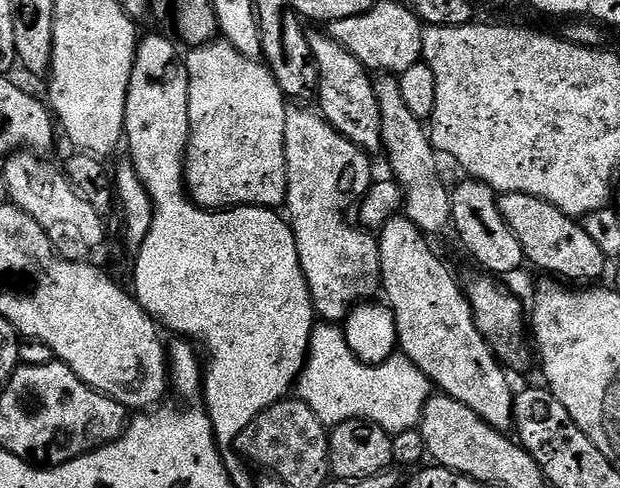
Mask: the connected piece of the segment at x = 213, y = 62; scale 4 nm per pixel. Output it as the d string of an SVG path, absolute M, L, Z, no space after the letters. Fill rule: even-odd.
M212 41L203 47L192 47L186 52L185 62L189 77L189 141L185 164L185 190L197 206L204 209L230 209L232 207L269 207L279 209L287 202L287 166L285 165L285 117L289 110L288 100L281 93L277 81L271 76L266 63L250 59L226 41Z

